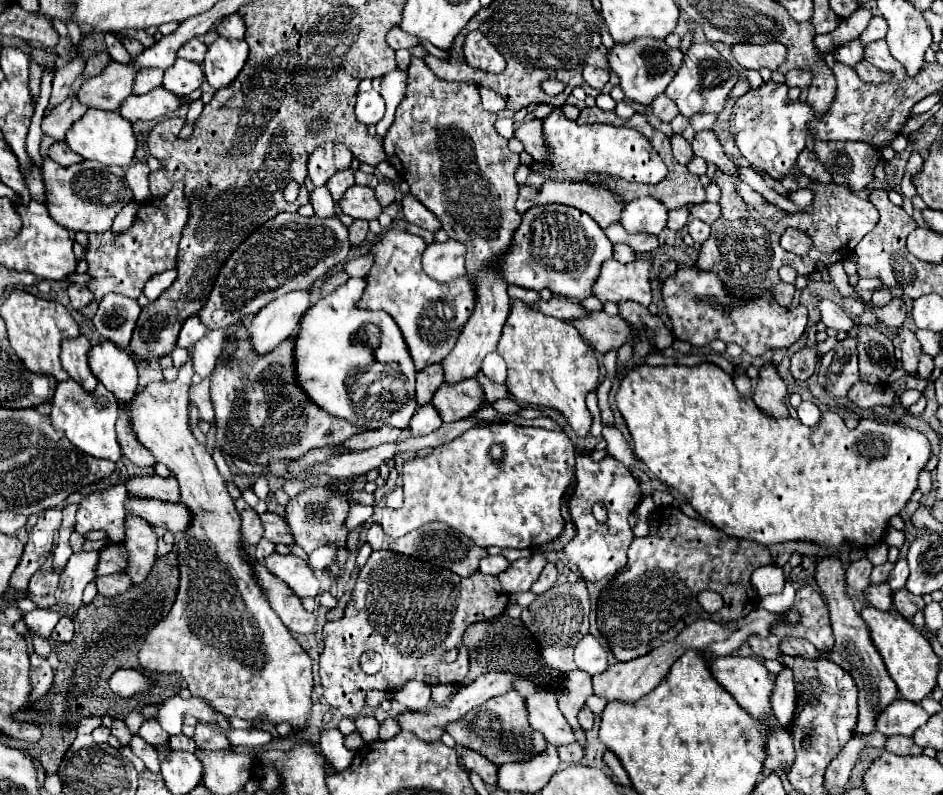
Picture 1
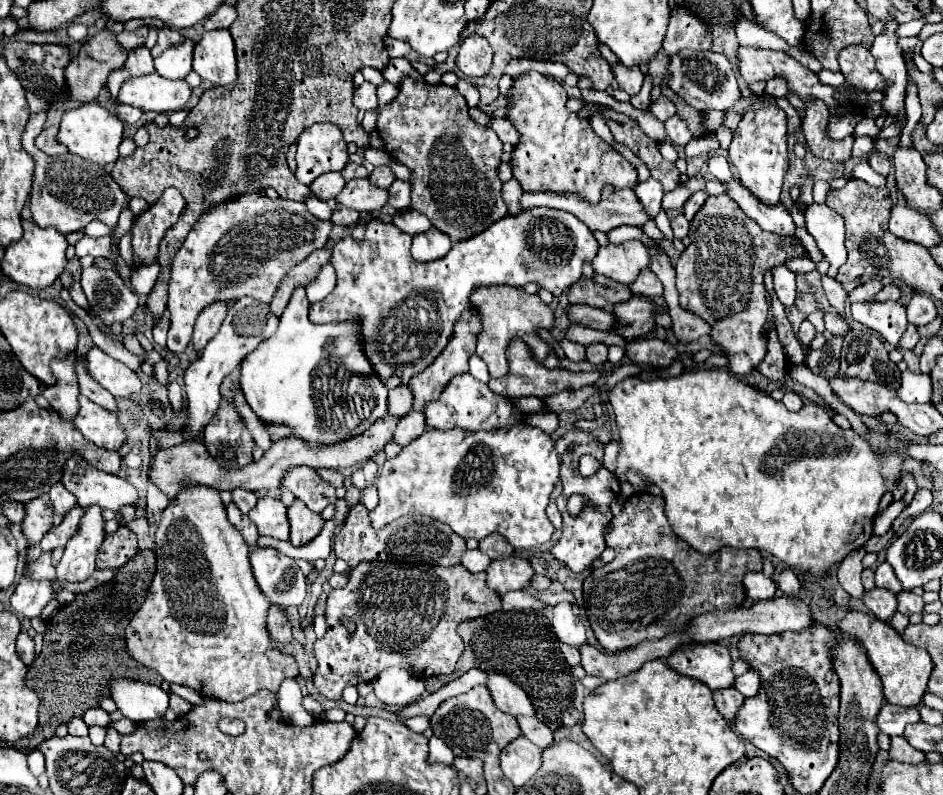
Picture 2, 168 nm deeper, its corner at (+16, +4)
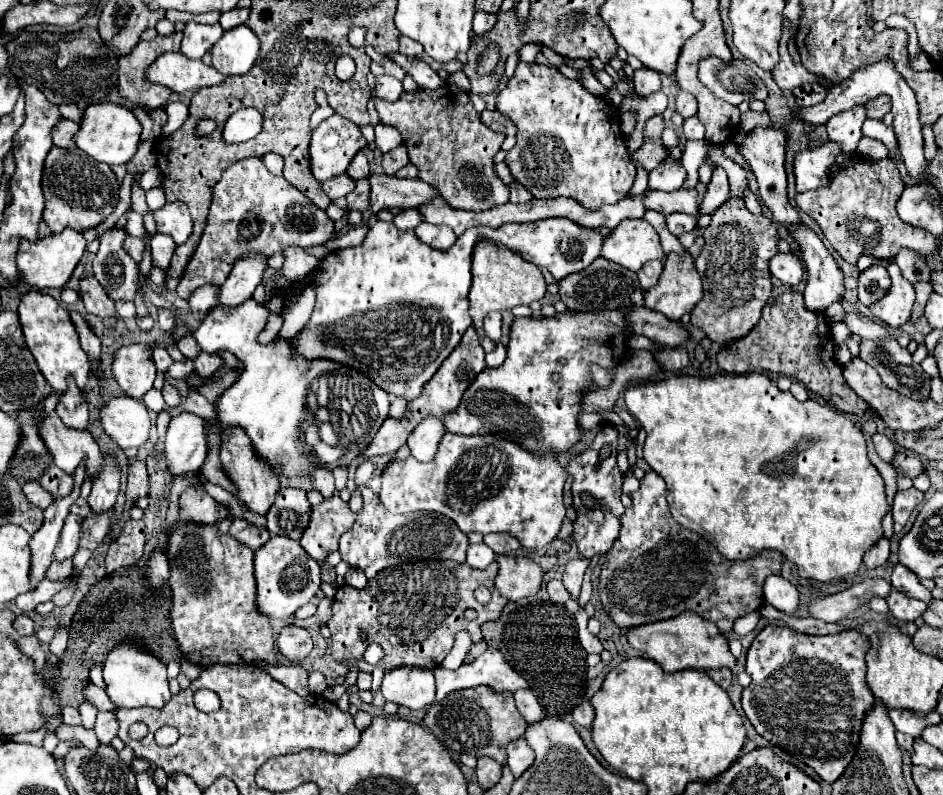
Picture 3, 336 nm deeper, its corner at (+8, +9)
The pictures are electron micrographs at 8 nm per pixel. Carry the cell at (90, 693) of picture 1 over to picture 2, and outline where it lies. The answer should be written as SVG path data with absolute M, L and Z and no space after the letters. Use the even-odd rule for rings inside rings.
M148 549L138 551L136 557L132 557L124 567L120 567L116 571L112 581L108 581L104 585L98 585L96 589L92 589L88 593L76 593L76 599L70 605L64 605L58 611L58 615L48 621L48 631L44 635L44 647L42 647L40 655L36 655L36 659L34 659L34 641L32 641L32 637L28 633L20 633L16 637L16 651L18 651L20 659L26 665L30 665L28 675L26 675L26 685L34 687L38 691L38 697L42 699L42 703L40 703L40 723L38 723L36 731L30 735L30 739L20 743L22 747L18 747L18 749L34 749L38 743L52 737L60 723L66 723L72 717L82 717L84 711L98 707L98 699L102 695L108 695L108 681L112 677L138 677L138 671L148 671L144 665L136 663L132 657L120 655L120 649L126 649L124 629L128 627L130 617L142 607L142 603L146 599L146 593L148 593L148 587L150 587L152 577L154 577L154 569L156 569L154 553L148 551Z

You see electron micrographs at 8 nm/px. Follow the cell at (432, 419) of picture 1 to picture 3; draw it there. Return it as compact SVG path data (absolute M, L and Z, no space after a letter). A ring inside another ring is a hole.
M426 416L414 428L414 432L408 436L408 448L410 448L412 456L420 462L430 462L436 454L438 440L442 438L444 432L446 432L446 428L444 428L442 420L436 420L436 416Z

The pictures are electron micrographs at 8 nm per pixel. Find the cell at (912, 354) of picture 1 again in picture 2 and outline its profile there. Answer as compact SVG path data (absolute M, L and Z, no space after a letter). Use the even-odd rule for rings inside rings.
M872 301L872 303L852 303L862 305L862 325L878 331L888 343L898 345L902 333L906 331L906 307L900 301Z

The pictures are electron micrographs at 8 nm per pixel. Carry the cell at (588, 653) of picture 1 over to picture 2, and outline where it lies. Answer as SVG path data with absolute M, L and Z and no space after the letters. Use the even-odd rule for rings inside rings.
M558 603L552 607L554 617L552 617L552 629L556 633L556 637L568 645L576 645L580 647L586 641L586 631L584 625L580 623L580 619L574 615L572 605L570 603Z

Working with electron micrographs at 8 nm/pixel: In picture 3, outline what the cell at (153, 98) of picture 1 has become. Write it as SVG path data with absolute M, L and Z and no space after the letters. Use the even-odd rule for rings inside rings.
M180 52L162 54L156 62L150 64L146 72L148 84L160 84L174 94L196 92L220 84L224 80L212 66L204 66L202 60L188 60Z

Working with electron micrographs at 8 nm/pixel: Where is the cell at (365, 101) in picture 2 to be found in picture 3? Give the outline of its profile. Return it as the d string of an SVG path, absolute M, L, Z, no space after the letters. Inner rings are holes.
M376 76L376 84L374 84L374 98L380 100L398 100L398 96L402 94L402 82L392 78L392 76Z

